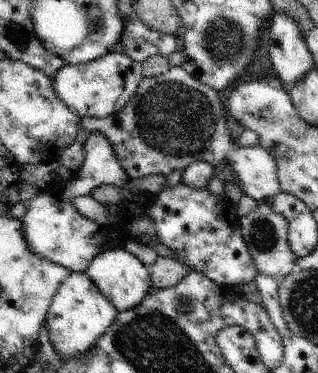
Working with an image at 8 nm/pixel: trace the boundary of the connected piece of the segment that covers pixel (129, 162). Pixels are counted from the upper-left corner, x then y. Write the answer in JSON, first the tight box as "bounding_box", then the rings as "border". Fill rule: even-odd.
{"bounding_box":[57,67,282,202],"border":[[[173,67],[161,76],[143,77],[137,92],[123,110],[104,119],[83,117],[80,120],[75,140],[72,140],[72,143],[63,152],[59,152],[57,160],[72,172],[77,172],[84,161],[86,138],[91,133],[103,133],[111,141],[119,164],[127,173],[128,180],[133,178],[141,180],[141,178],[159,176],[159,174],[167,177],[175,170],[185,170],[194,162],[206,162],[213,165],[214,168],[221,164],[228,164],[244,185],[243,192],[246,195],[252,196],[257,202],[267,202],[267,199],[275,198],[282,190],[278,179],[278,166],[274,157],[267,150],[267,145],[263,143],[254,147],[240,145],[231,136],[225,116],[227,116],[227,110],[223,110],[219,92],[215,92],[209,85],[187,74],[183,67]]]}

